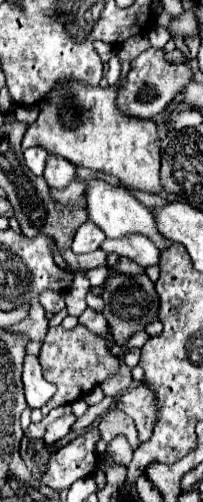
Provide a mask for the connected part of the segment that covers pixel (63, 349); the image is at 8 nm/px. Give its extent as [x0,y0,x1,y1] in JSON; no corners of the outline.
[40,324,120,410]

